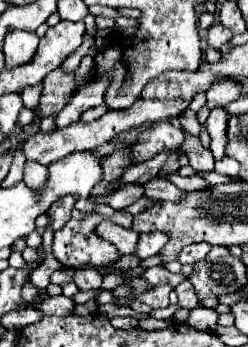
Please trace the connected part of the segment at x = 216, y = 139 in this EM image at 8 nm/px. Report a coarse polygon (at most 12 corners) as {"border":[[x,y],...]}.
{"border":[[215,108],[207,118],[211,152],[215,160],[225,156],[227,114]]}

